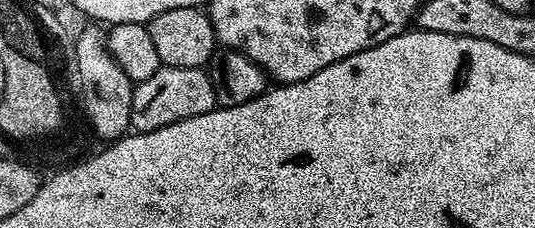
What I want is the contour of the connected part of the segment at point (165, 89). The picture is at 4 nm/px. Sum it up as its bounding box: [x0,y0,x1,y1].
[131,65,217,132]

